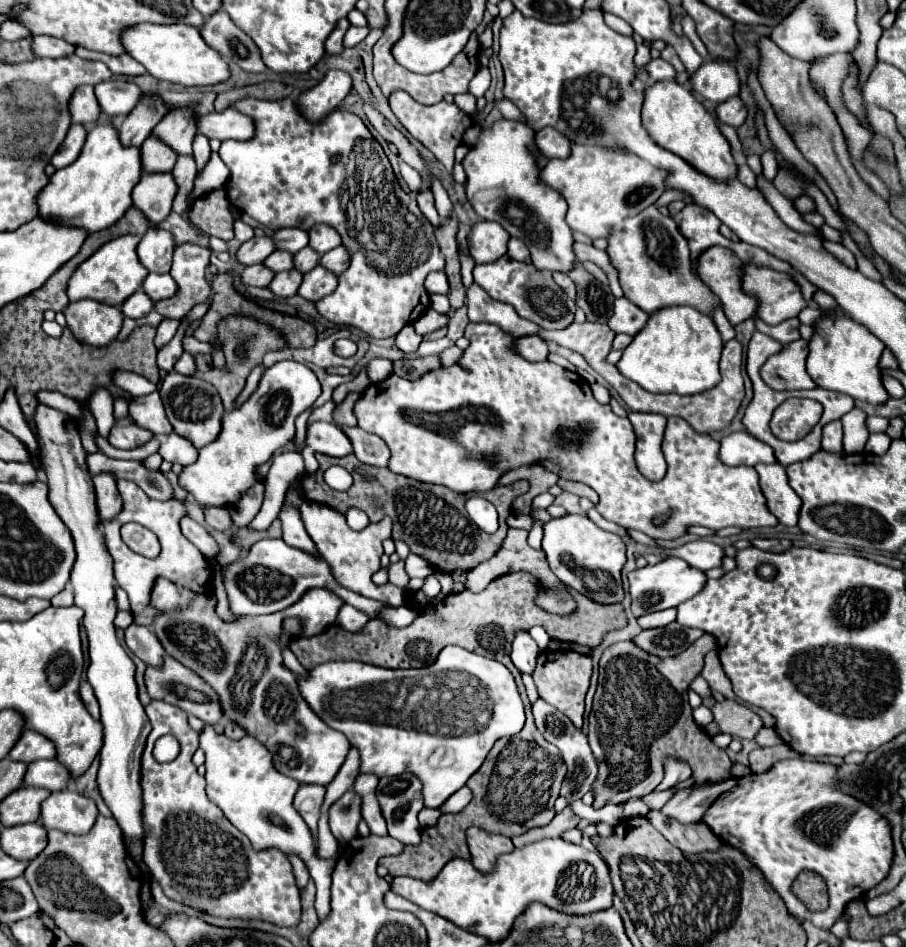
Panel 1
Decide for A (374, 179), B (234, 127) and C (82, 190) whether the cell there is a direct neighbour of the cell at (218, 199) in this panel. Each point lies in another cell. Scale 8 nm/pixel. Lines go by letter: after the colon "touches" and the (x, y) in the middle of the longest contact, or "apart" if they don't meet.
A: touches (226, 195)
B: apart
C: apart

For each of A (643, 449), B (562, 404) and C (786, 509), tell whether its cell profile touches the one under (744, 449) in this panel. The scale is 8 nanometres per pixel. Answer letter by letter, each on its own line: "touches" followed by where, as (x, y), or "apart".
A: apart
B: touches (729, 464)
C: touches (764, 463)

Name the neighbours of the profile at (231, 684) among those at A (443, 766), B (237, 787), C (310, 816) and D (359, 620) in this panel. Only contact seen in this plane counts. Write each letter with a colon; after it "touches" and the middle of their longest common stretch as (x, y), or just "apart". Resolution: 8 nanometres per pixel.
A: touches (319, 716)
B: touches (272, 758)
C: touches (313, 783)
D: touches (337, 613)

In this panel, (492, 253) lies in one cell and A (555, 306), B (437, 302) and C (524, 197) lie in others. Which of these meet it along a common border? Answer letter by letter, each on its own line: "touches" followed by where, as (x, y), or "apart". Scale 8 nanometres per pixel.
A: touches (492, 261)
B: apart
C: touches (499, 225)

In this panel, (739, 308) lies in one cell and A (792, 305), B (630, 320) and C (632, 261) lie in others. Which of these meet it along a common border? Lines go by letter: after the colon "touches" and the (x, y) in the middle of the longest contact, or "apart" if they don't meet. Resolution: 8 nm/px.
A: touches (745, 292)
B: apart
C: touches (707, 286)

